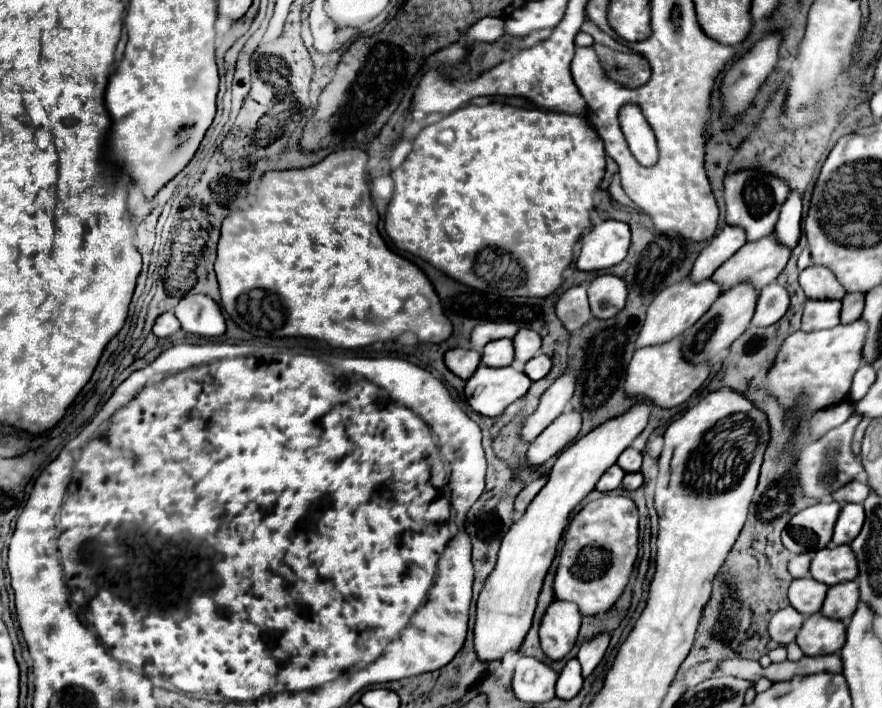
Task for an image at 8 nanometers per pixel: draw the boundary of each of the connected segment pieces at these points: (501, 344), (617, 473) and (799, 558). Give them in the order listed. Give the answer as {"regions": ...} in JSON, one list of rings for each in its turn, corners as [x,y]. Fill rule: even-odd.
{"regions":[[[[502,338],[502,340],[494,340],[494,342],[488,342],[484,346],[484,352],[482,352],[482,362],[486,366],[492,366],[492,368],[502,368],[502,366],[510,366],[514,360],[514,350],[512,350],[512,342],[508,338]]],[[[614,464],[614,466],[610,466],[610,468],[604,472],[604,476],[598,480],[596,490],[600,490],[600,492],[612,492],[612,490],[616,490],[616,488],[620,486],[622,478],[624,478],[624,470],[620,470],[620,466]]],[[[794,554],[788,564],[788,572],[792,578],[804,578],[810,576],[810,554]]]]}

